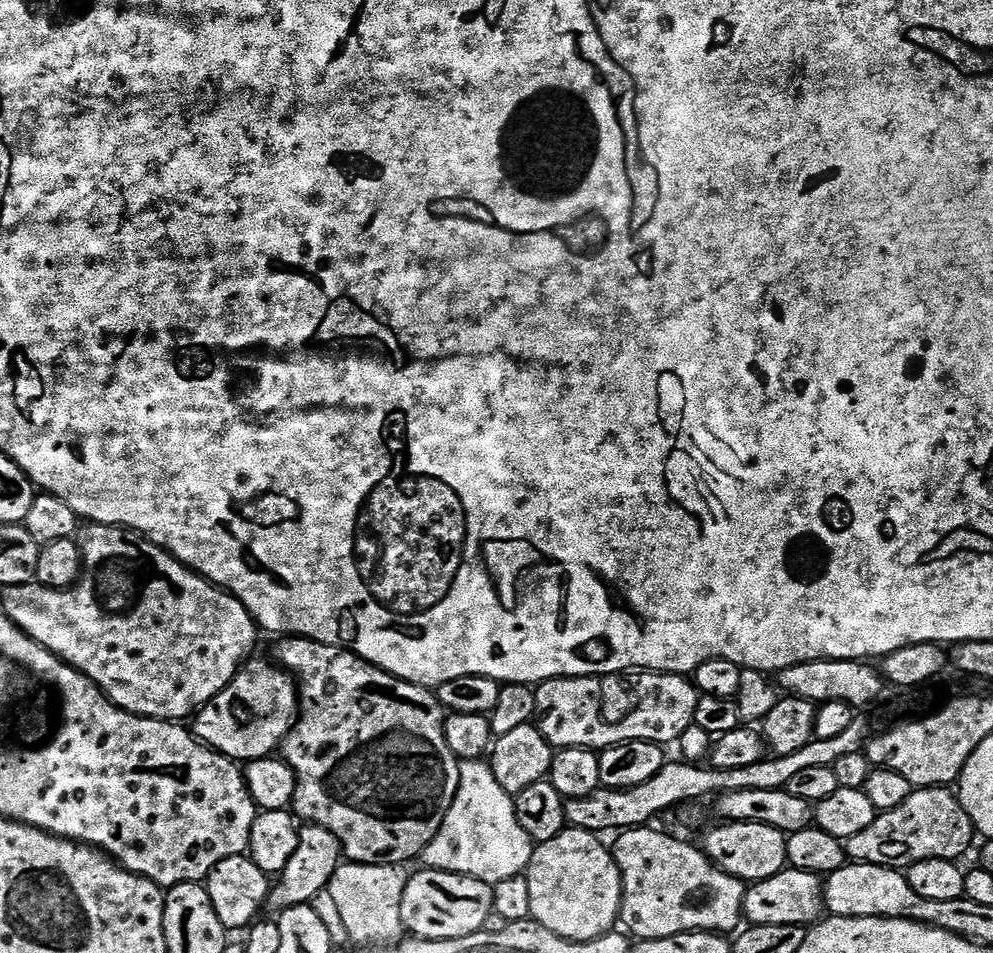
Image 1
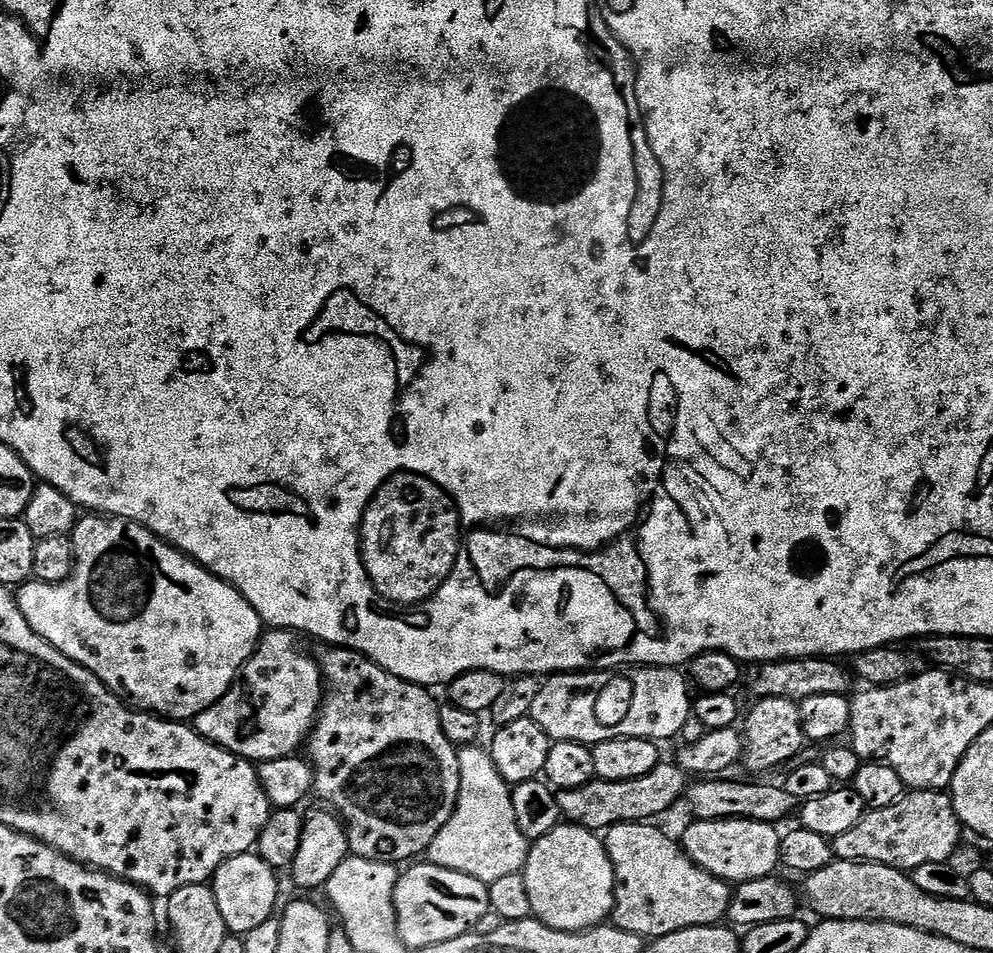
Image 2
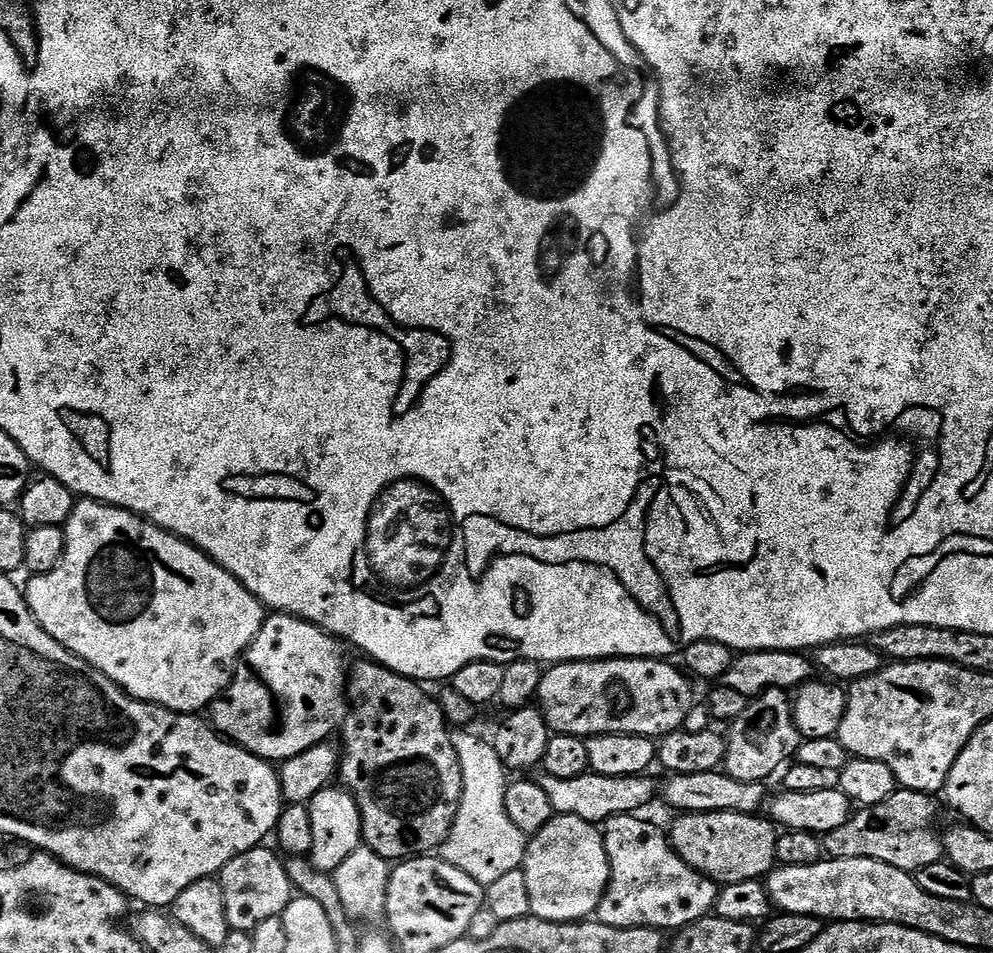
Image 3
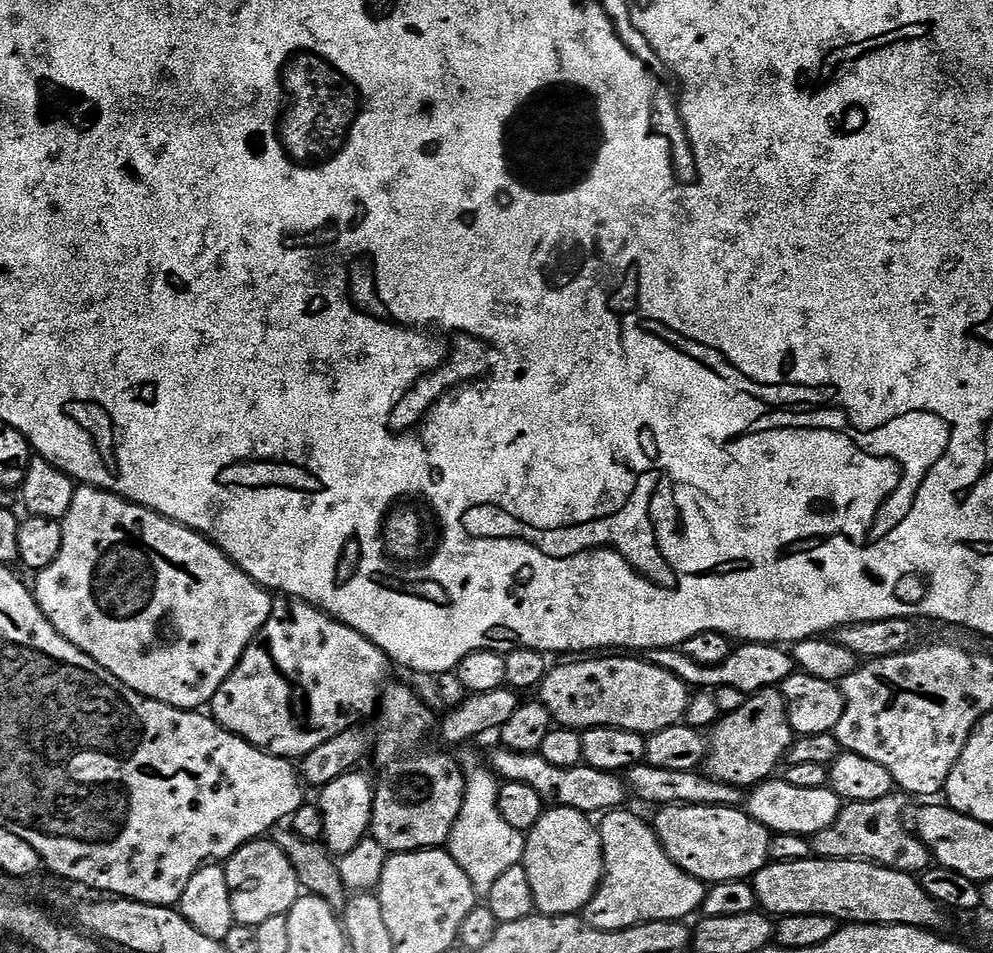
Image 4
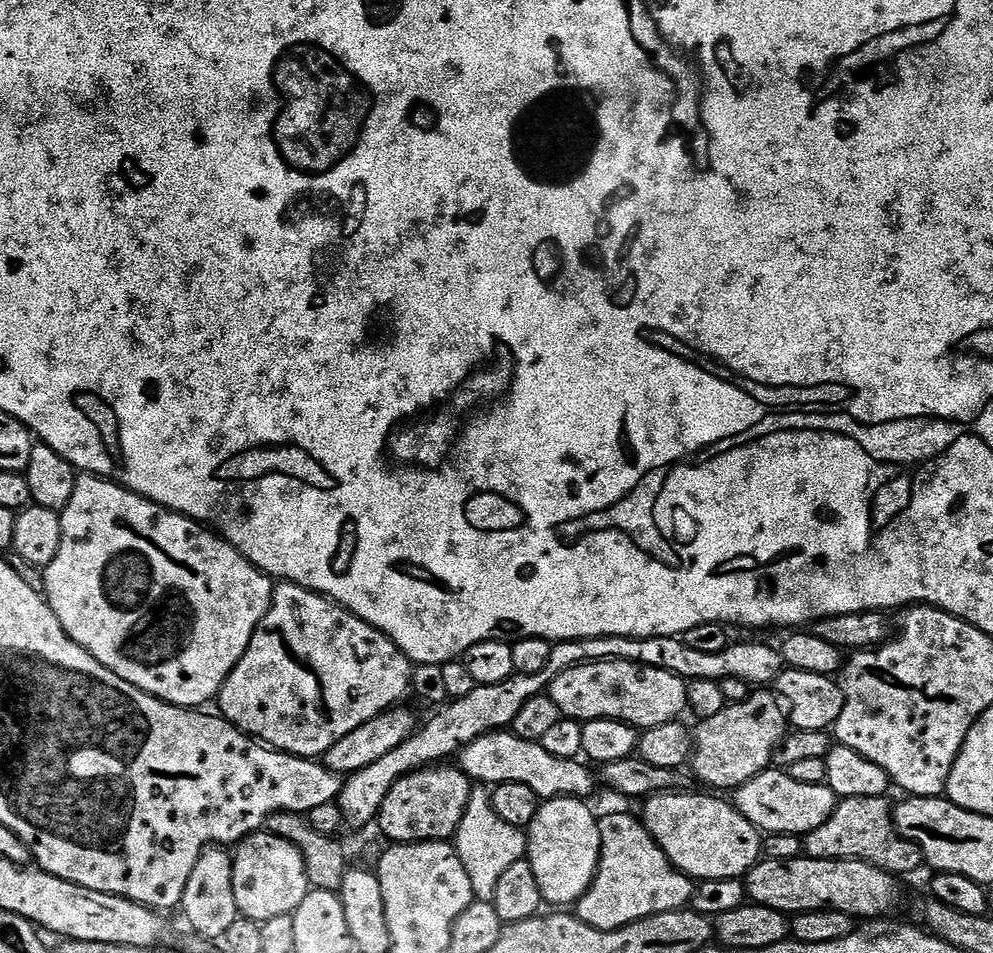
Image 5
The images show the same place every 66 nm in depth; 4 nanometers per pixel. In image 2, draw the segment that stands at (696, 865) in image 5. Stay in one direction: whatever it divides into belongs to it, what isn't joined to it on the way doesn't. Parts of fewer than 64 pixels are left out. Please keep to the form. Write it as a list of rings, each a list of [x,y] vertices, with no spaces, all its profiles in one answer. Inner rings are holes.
[[[693,819],[692,825],[684,832],[682,847],[684,853],[702,870],[706,870],[712,876],[720,880],[727,880],[729,885],[735,886],[754,882],[758,878],[766,878],[773,875],[781,867],[780,863],[780,838],[781,833],[776,824],[767,824],[760,821],[748,820],[698,820]]]

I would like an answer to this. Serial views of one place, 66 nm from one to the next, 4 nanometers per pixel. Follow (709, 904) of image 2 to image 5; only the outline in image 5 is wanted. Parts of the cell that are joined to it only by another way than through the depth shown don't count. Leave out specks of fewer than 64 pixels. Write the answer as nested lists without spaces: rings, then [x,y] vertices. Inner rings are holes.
[[[612,812],[609,816],[601,815],[599,822],[600,865],[586,894],[574,905],[574,914],[579,920],[586,922],[586,926],[609,932],[654,914],[678,912],[691,905],[692,877],[674,867],[648,833],[643,819],[636,817],[635,820],[628,812]]]

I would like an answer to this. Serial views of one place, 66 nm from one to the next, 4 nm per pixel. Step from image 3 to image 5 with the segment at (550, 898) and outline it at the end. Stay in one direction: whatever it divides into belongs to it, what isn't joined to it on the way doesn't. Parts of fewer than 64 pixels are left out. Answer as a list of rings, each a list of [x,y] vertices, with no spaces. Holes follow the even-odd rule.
[[[557,796],[555,800],[543,801],[538,814],[534,814],[534,822],[530,822],[526,830],[526,859],[534,870],[534,878],[538,878],[545,905],[575,905],[596,877],[600,865],[600,822],[597,813],[592,813],[584,804],[587,803],[575,796]]]

